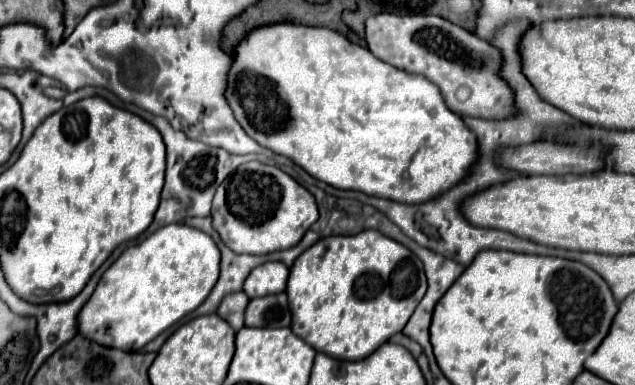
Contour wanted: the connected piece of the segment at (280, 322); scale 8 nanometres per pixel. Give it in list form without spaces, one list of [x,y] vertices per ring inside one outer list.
[[[286,292],[252,298],[244,312],[244,326],[258,326],[258,328],[290,326],[290,310],[288,310]]]

